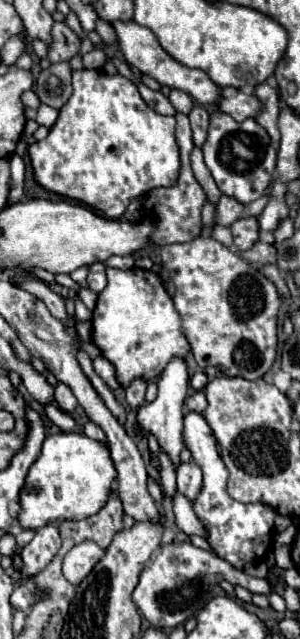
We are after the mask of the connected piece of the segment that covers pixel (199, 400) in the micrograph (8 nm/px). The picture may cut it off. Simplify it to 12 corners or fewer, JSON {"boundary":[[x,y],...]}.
{"boundary":[[204,391],[186,399],[186,409],[202,413],[206,409]]}

